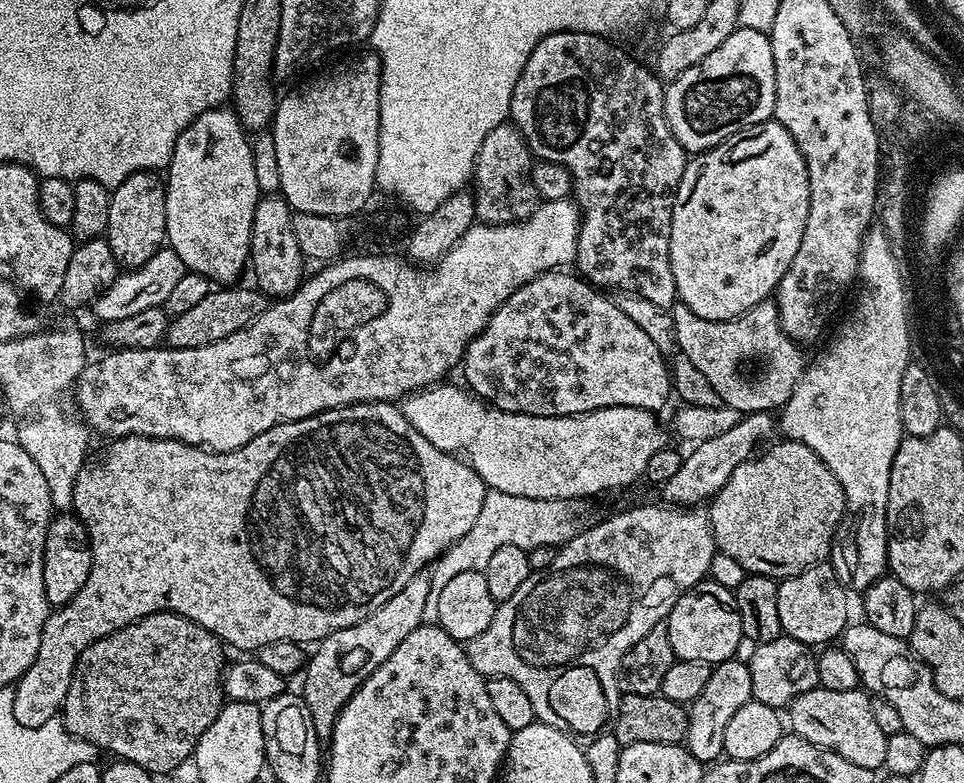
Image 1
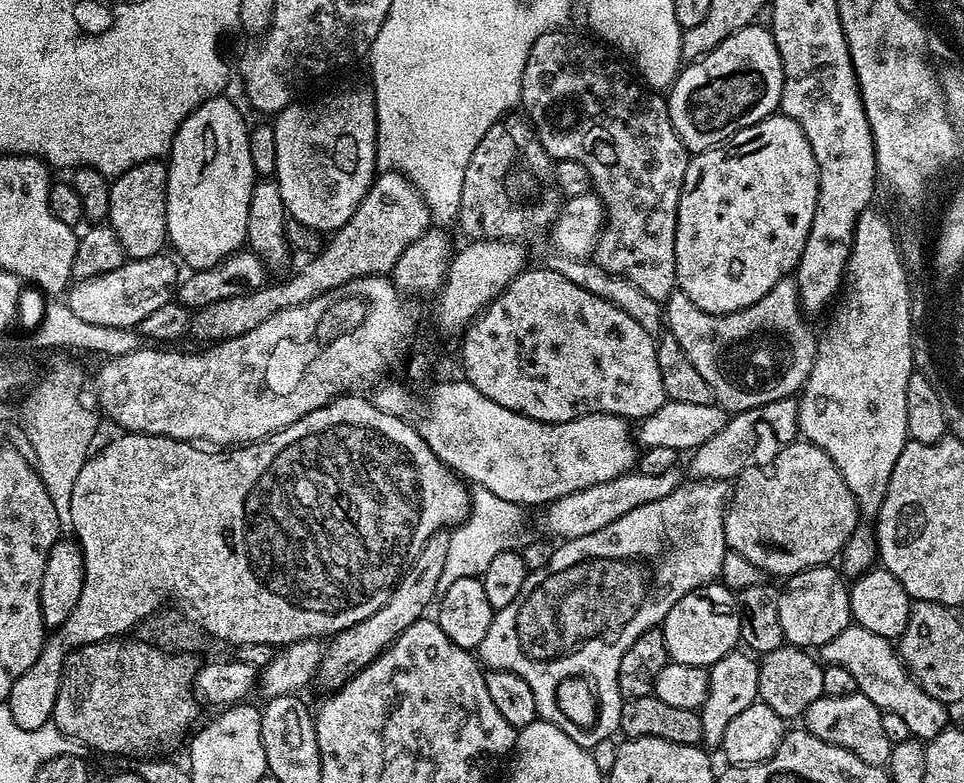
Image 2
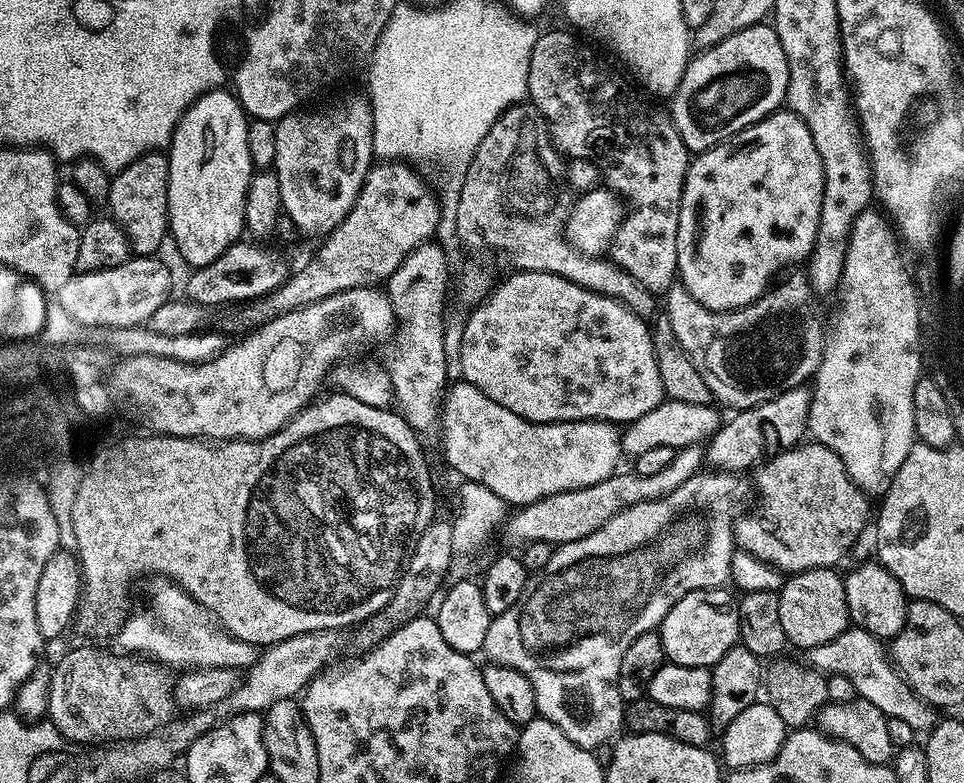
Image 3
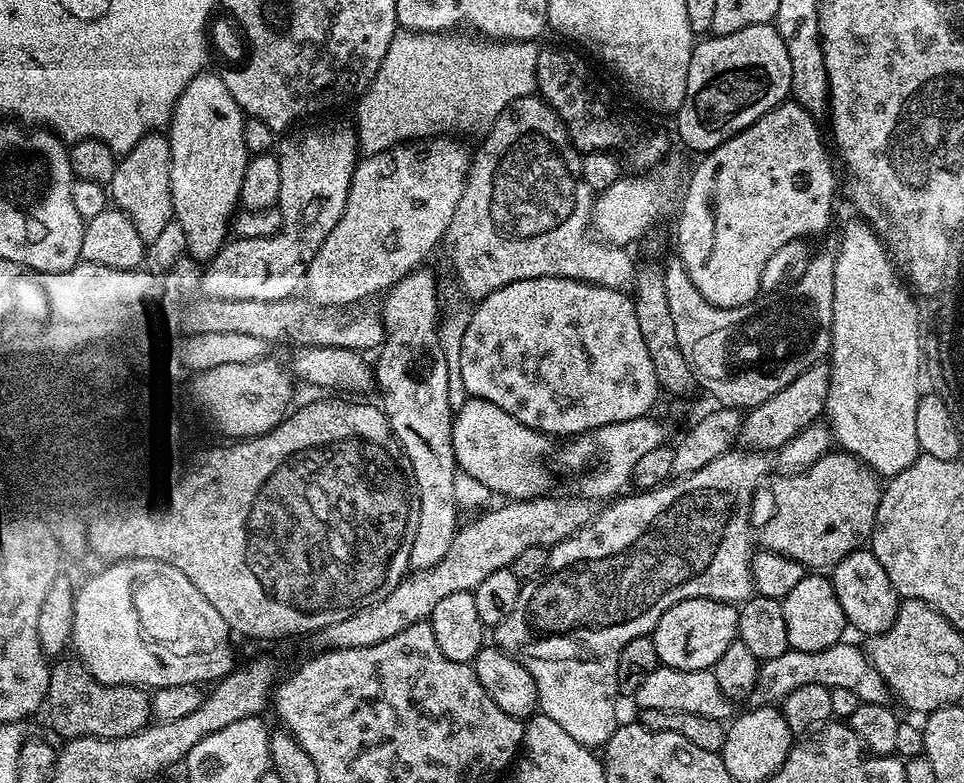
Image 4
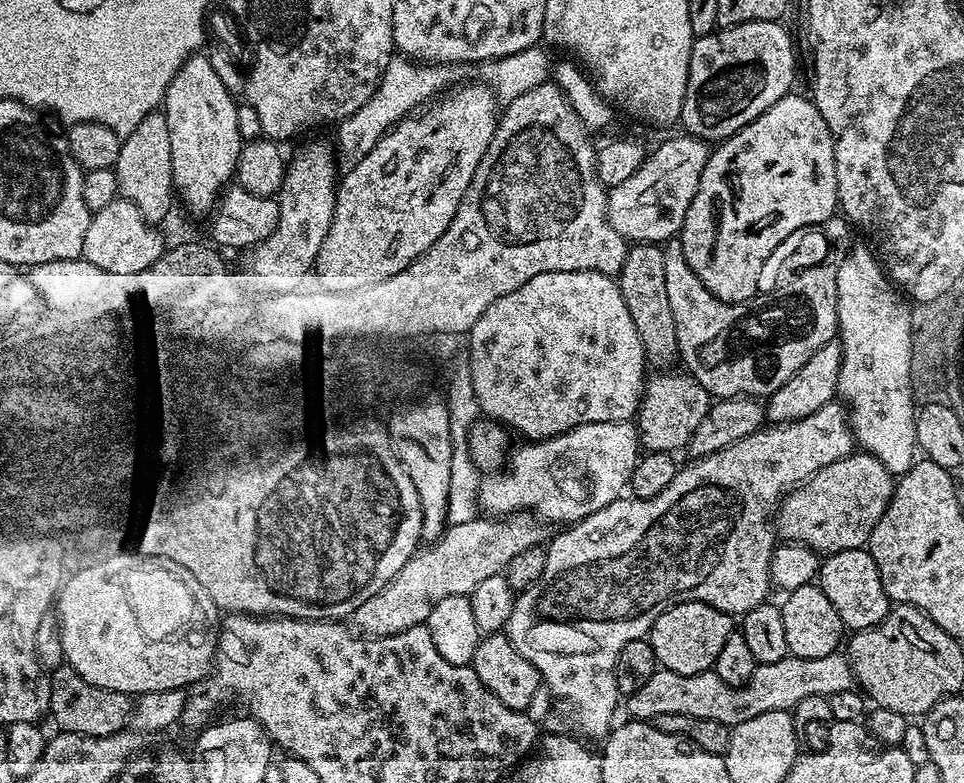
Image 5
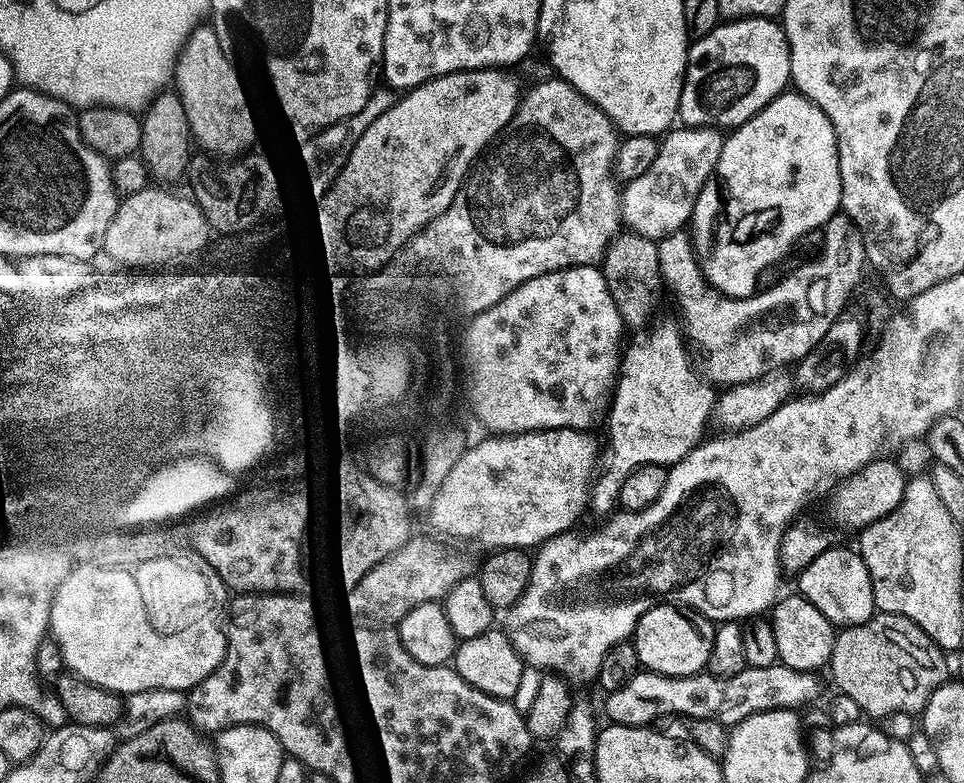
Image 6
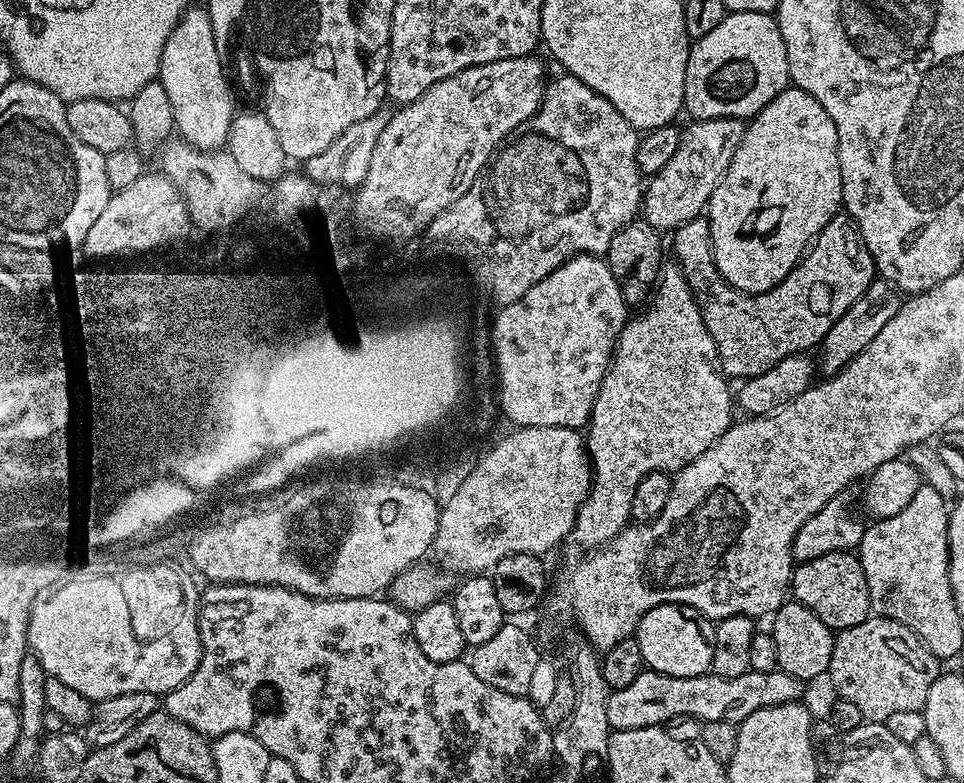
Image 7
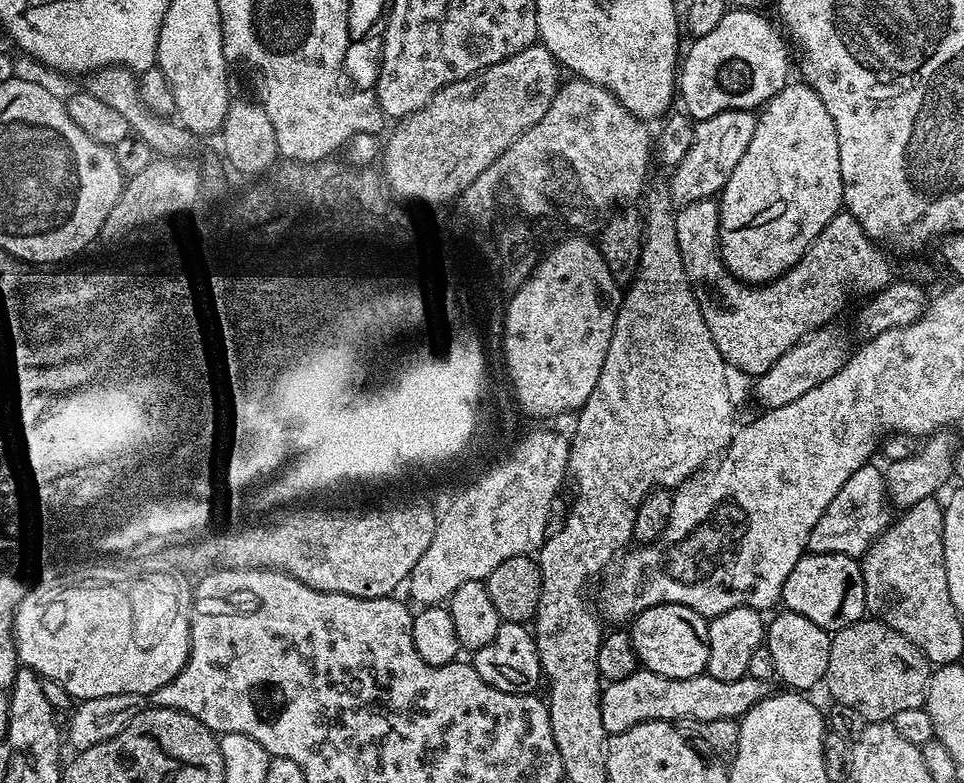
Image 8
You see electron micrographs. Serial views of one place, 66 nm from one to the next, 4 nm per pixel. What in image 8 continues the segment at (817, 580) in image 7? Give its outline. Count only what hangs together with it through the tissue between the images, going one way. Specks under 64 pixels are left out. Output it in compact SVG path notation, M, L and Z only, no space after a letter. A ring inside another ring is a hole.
M846 554L804 555L790 570L790 578L786 578L782 604L787 611L810 618L814 626L822 626L830 634L865 619L866 594L860 560Z

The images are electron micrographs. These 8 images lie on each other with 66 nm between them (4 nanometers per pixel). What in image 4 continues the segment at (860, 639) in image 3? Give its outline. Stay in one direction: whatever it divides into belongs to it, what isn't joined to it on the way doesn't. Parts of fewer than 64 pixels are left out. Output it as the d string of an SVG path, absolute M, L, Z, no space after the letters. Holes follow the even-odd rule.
M841 642L830 646L821 652L793 652L789 650L781 654L779 658L770 658L760 665L759 695L764 695L768 702L780 702L807 684L821 684L834 689L851 690L858 694L858 698L865 704L888 704L890 693L882 674L874 670L874 666L868 663L868 658L863 647L855 648L849 642Z

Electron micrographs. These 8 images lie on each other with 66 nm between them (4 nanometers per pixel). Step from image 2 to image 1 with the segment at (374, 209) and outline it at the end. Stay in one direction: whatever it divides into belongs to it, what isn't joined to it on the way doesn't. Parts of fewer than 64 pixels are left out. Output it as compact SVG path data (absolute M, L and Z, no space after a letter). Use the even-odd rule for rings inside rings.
M216 286L197 302L192 309L183 314L171 317L166 329L166 344L169 348L197 348L210 346L214 342L222 342L222 338L230 338L238 330L242 330L250 322L254 322L268 309L270 300L259 288L236 288L240 286Z

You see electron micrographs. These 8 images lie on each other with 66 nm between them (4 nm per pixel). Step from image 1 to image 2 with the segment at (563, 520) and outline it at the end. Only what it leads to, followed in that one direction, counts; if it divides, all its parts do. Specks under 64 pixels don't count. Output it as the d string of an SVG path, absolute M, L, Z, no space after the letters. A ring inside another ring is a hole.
M473 487L468 501L468 517L464 523L457 524L450 531L450 550L446 553L446 566L442 569L442 578L438 578L438 593L443 594L458 578L467 576L481 577L500 552L513 547L516 535L524 524L525 509L512 501L498 498L490 490Z

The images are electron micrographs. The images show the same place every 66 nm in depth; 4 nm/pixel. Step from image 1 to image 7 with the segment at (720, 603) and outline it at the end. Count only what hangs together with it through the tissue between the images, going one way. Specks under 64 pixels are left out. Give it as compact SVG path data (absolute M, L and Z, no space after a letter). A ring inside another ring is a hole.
M659 604L651 608L638 622L634 638L638 642L638 650L642 650L645 665L651 671L678 678L690 678L691 676L703 676L711 669L714 658L715 633L713 621L703 616L698 610L685 604Z

